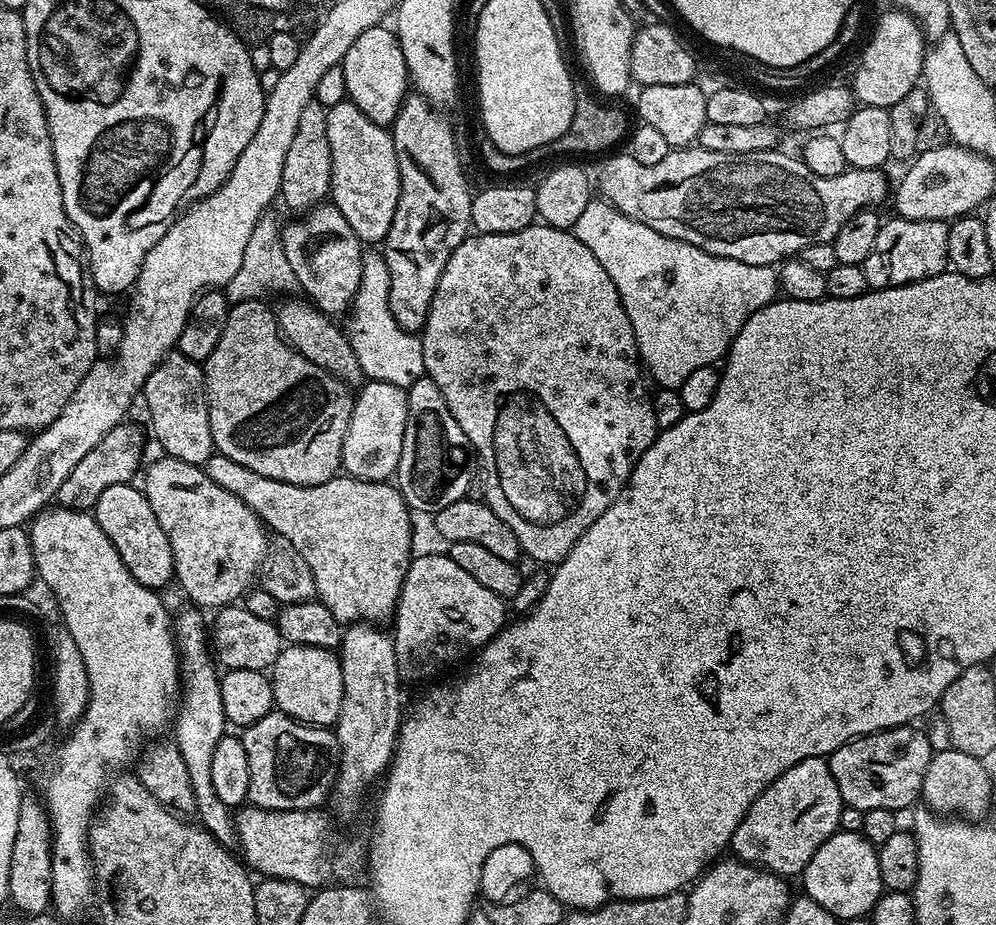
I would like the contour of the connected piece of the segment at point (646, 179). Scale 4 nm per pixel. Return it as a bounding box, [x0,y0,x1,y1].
[598,146,890,266]

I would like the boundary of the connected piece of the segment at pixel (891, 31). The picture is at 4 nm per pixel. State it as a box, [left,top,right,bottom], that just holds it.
[850,11,926,109]

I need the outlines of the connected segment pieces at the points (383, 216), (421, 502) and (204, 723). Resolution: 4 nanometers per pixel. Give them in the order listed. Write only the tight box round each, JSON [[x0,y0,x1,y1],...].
[[326,98,400,245],[394,378,474,514],[174,606,238,850]]

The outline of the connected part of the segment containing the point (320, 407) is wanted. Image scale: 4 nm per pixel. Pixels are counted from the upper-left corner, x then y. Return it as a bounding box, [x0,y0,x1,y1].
[202,299,354,486]

